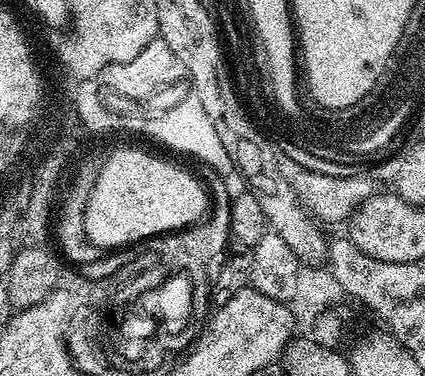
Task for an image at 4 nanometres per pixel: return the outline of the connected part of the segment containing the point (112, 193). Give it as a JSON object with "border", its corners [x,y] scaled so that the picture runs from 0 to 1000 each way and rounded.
{"border":[[[278,396],[259,420],[238,431],[202,537],[195,577],[195,614],[202,636],[224,665],[289,665],[304,654],[344,641],[374,622],[405,620],[454,598],[487,574],[489,503],[482,503],[452,463],[362,407],[341,407],[334,396]]]}

